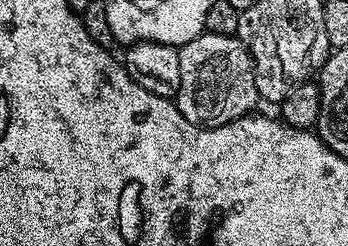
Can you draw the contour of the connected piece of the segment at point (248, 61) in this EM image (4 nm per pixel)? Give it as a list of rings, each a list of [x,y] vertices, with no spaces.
[[[205,32],[179,47],[180,93],[174,101],[182,116],[195,126],[225,126],[227,122],[251,115],[256,102],[261,101],[254,55],[240,40],[230,34]]]

